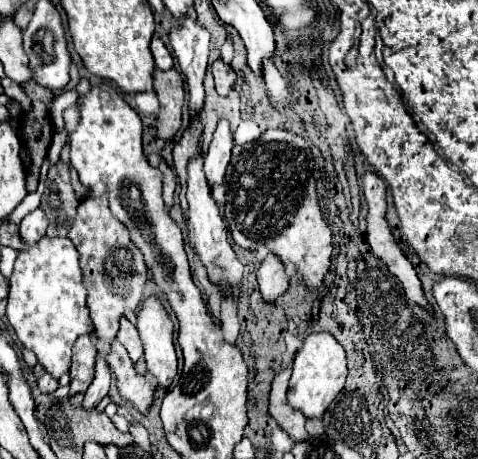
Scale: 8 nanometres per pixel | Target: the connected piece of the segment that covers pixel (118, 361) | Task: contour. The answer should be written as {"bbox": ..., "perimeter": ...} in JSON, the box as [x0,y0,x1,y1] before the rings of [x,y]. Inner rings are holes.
{"bbox":[107,340,153,412],"perimeter":[[[115,340],[111,344],[111,354],[107,354],[107,364],[111,364],[111,372],[115,374],[117,388],[123,398],[135,404],[139,412],[147,412],[153,402],[153,386],[135,372],[131,358],[127,356],[127,350]]]}

